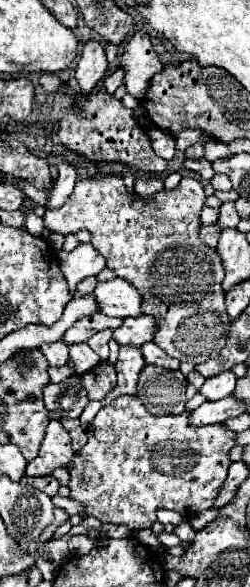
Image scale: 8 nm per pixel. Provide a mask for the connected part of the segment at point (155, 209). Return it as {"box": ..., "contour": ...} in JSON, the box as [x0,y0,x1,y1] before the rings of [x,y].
{"box":[44,174,230,366],"contour":[[[108,174],[102,178],[78,180],[70,198],[60,208],[48,208],[44,214],[44,226],[50,232],[90,232],[90,242],[106,258],[106,266],[118,278],[124,278],[134,288],[138,288],[142,296],[142,312],[150,314],[158,322],[154,342],[178,362],[190,362],[194,366],[208,362],[222,352],[230,328],[222,290],[222,260],[218,258],[216,248],[210,248],[198,238],[200,212],[204,202],[206,194],[196,178],[182,178],[174,190],[160,190],[152,198],[142,198],[130,192],[120,176]]]}

